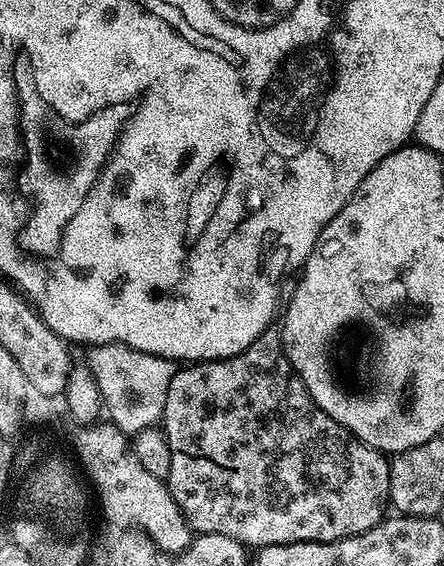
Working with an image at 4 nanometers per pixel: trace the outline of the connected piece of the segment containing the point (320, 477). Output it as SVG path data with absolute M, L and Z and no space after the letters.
M269 325L242 353L229 359L210 359L181 366L173 375L166 392L166 405L162 418L162 432L170 449L170 471L166 478L168 491L180 507L193 532L202 535L221 535L243 543L245 548L259 549L283 543L329 543L351 535L362 535L374 529L385 518L384 506L389 506L389 460L385 452L368 447L351 435L334 417L330 417L310 397L306 385L284 355L284 342L280 327Z

